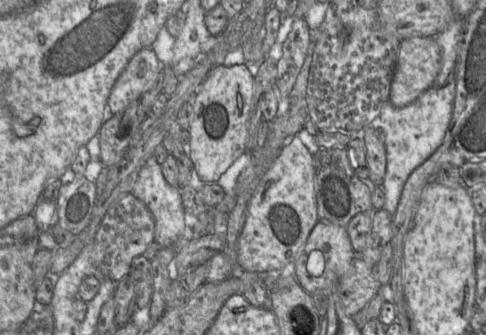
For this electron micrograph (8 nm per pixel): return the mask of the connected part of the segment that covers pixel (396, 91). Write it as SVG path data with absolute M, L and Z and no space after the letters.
M414 36L402 40L398 50L388 100L396 108L411 104L432 86L440 69L441 50L434 37Z

